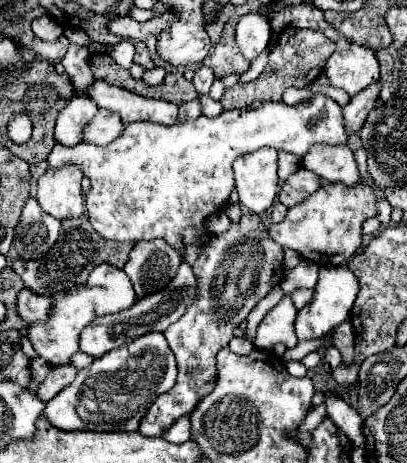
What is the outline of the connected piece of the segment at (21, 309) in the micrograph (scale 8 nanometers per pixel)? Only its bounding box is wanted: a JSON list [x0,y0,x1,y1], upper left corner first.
[16,288,50,324]

